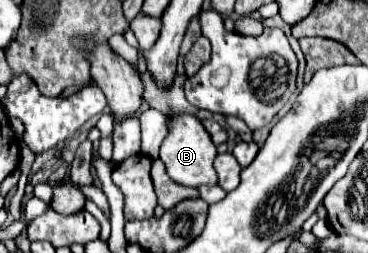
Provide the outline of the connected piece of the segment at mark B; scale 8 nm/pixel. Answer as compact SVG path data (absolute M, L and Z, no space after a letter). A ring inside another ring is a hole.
M189 114L183 116L175 116L169 122L169 134L161 144L161 152L159 158L163 160L167 174L173 182L189 186L189 188L199 188L199 186L215 186L219 182L217 172L213 168L213 160L217 156L217 148L211 142L207 130L203 128L203 124Z

